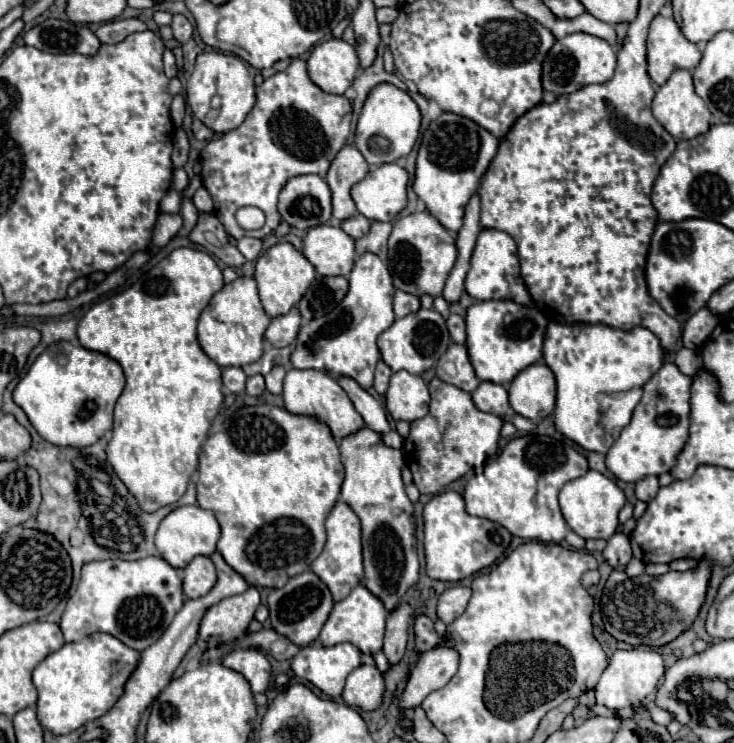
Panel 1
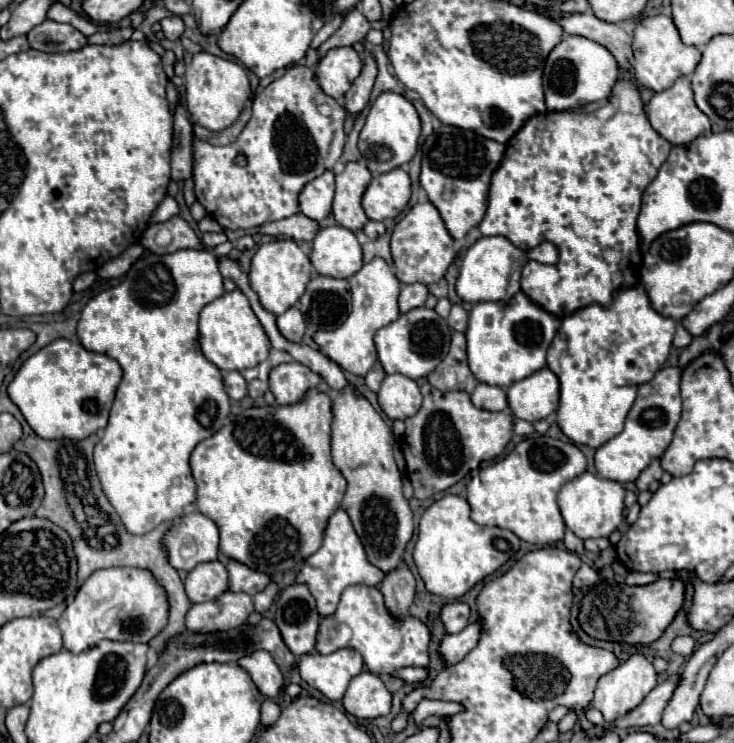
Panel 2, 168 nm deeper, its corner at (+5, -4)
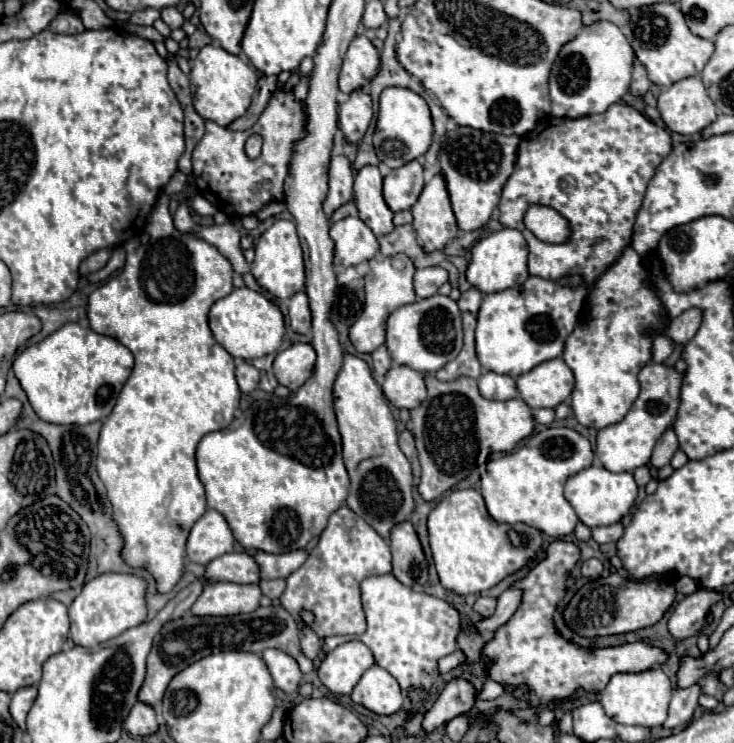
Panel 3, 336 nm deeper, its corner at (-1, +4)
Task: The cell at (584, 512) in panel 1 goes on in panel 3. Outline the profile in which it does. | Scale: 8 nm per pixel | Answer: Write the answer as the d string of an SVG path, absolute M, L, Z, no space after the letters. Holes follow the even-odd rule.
M595 464L595 466L589 466L589 468L577 472L575 476L571 476L567 480L565 498L569 500L569 504L573 506L573 510L577 512L579 520L585 526L589 526L589 528L609 526L609 524L619 522L629 512L629 508L633 506L633 502L637 498L637 484L633 480L633 474L629 474L629 472L615 474L615 472L609 472L603 466Z

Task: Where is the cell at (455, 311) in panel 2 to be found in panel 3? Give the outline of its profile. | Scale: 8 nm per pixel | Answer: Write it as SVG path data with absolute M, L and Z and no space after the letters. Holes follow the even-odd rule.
M469 288L467 292L463 292L461 294L461 298L459 298L459 310L461 312L471 312L471 314L477 314L477 310L479 310L479 304L481 304L481 298L483 298L483 294L477 290L477 288Z

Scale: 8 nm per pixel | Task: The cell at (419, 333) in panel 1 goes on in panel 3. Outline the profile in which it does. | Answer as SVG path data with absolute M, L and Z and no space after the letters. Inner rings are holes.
M435 294L431 298L417 300L413 304L397 308L387 320L387 350L395 364L409 366L417 372L437 372L445 366L463 344L463 330L461 330L461 312L457 302L449 296Z

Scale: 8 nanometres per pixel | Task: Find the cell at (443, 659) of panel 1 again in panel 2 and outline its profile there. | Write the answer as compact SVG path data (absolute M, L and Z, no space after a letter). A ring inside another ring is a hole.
M477 620L477 622L471 622L469 626L465 626L457 634L445 634L445 638L439 644L439 652L441 652L443 660L449 666L461 662L465 658L465 654L477 646L481 632L483 632L483 622Z

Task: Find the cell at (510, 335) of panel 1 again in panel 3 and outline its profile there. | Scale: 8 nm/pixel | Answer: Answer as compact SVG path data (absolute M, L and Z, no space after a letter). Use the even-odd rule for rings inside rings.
M529 276L521 286L487 294L481 302L475 330L475 350L481 366L517 378L545 360L559 358L587 292L589 288L581 286L579 276L561 280Z

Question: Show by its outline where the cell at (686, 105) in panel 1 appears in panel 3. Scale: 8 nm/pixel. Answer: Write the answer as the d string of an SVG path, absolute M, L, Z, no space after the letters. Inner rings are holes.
M699 76L683 78L683 80L675 82L673 86L665 88L659 94L659 98L657 98L657 110L659 110L665 126L671 132L677 132L677 134L695 134L695 132L701 132L703 128L707 128L711 122L717 120L715 104L709 100L709 96L707 96Z

